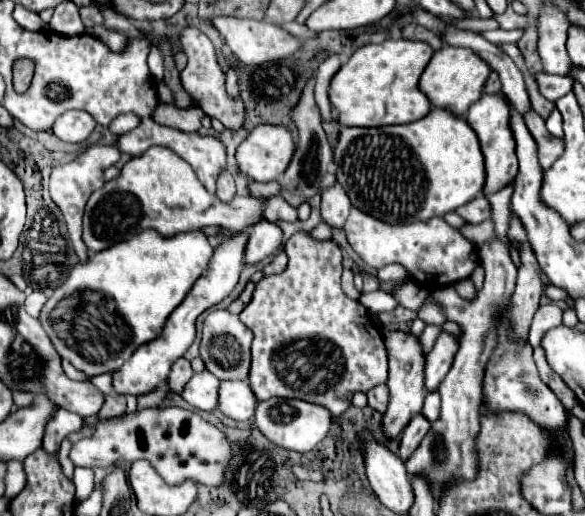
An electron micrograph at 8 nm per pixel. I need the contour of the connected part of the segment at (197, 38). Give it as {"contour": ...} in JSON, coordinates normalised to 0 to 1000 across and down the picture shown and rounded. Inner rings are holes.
{"contour":[[[311,56],[308,72],[304,72],[304,83],[308,83],[308,99],[321,110],[321,126],[308,141],[311,169],[328,184],[328,192],[338,200],[338,207],[356,227],[373,231],[393,254],[414,250],[414,242],[417,242],[417,200],[414,200],[410,188],[390,184],[386,165],[383,165],[386,149],[383,149],[383,141],[379,141],[379,134],[369,118],[369,99],[366,99],[362,79],[338,56]]]}

